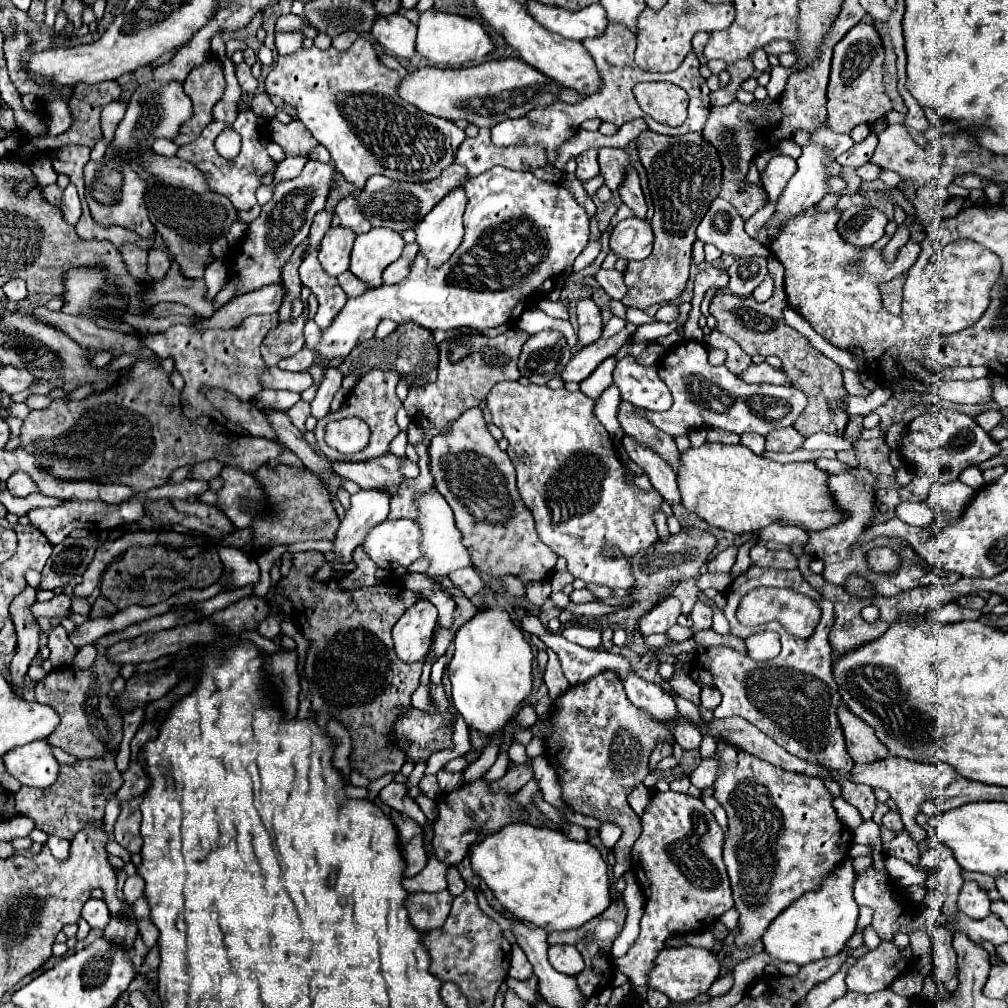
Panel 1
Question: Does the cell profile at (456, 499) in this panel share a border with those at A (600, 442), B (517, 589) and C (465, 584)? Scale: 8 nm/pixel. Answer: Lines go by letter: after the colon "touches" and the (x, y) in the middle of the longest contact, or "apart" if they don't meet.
A: touches (528, 509)
B: touches (515, 577)
C: touches (480, 577)

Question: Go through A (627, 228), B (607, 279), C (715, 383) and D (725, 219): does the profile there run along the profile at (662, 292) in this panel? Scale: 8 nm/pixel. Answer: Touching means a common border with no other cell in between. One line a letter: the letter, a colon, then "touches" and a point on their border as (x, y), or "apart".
A: touches (652, 245)
B: touches (626, 287)
C: apart
D: touches (703, 216)

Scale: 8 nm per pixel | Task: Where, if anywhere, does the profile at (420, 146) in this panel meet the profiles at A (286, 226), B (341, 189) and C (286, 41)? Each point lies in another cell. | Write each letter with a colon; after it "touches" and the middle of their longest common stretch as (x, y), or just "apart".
A: touches (334, 166)
B: touches (348, 181)
C: touches (290, 53)

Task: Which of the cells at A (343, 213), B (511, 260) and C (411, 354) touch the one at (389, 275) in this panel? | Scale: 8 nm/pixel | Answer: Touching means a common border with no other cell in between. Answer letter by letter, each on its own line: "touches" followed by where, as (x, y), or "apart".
A: apart
B: touches (405, 276)
C: apart

